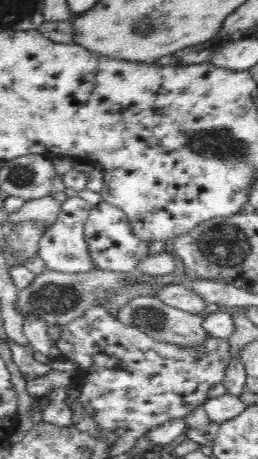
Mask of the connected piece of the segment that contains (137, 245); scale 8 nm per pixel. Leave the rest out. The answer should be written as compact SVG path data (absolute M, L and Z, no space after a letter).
M102 201L93 206L87 222L84 224L84 236L95 268L113 272L133 272L143 258L157 251L151 243L135 237L127 215L116 206Z

